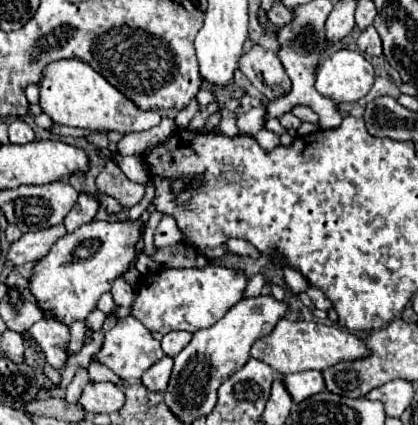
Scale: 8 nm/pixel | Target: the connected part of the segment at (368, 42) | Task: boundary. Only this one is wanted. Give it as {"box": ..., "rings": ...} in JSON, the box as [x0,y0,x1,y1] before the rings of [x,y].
{"box":[356,25,382,57],"rings":[[[370,25],[366,27],[360,37],[356,39],[356,45],[360,47],[360,51],[364,51],[366,55],[370,57],[382,57],[382,47],[380,47],[380,37],[378,37],[378,31]]]}

